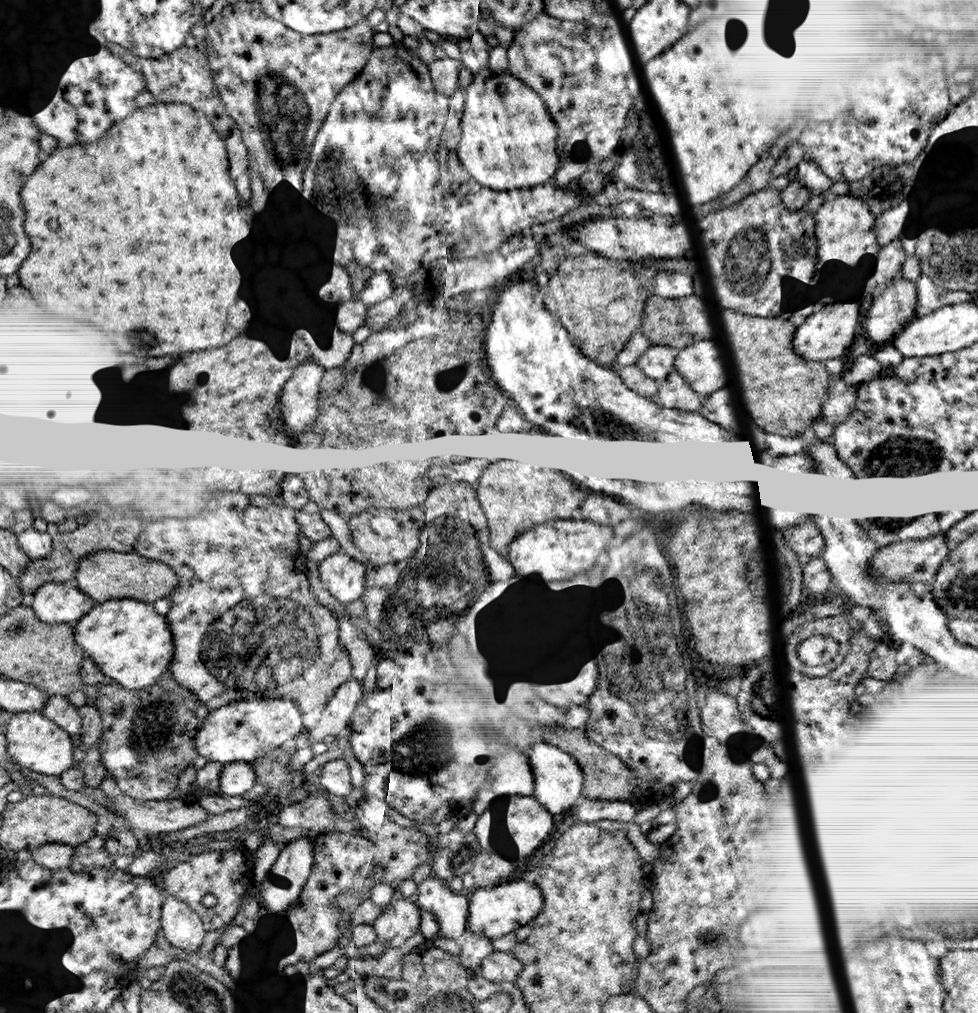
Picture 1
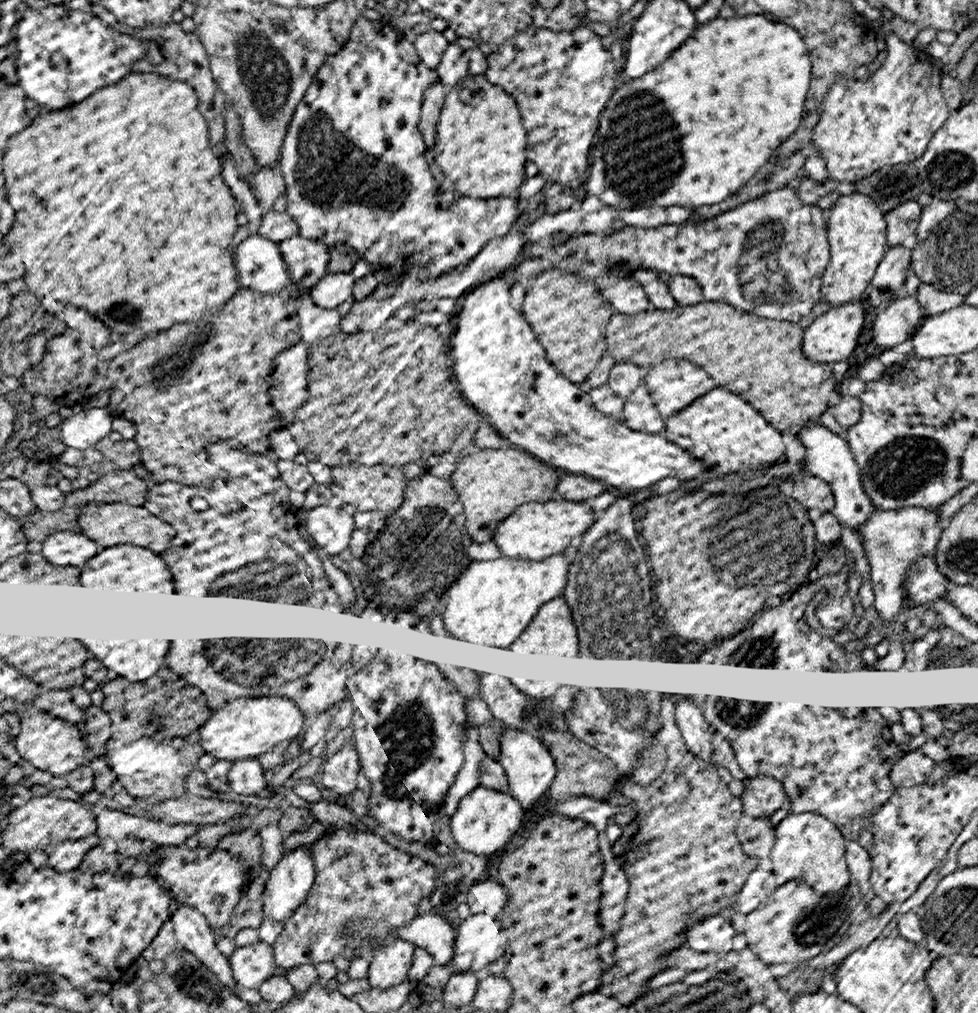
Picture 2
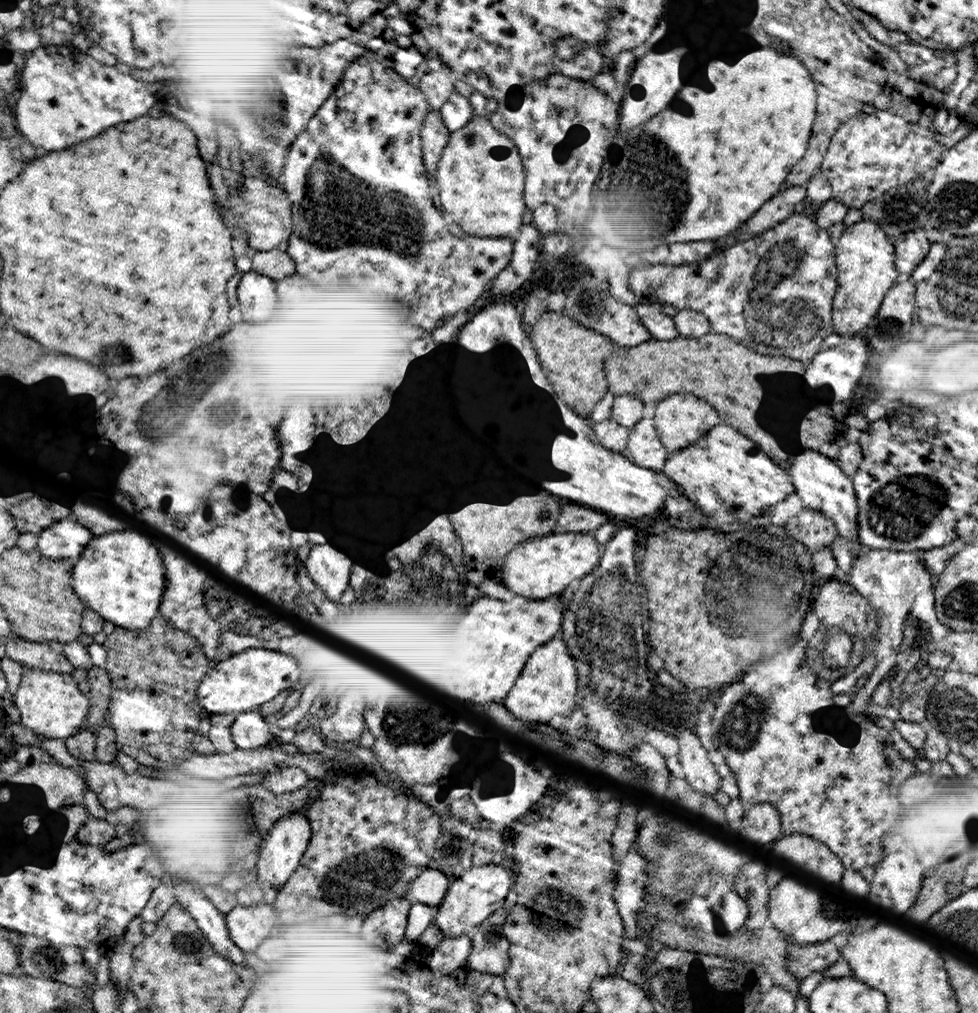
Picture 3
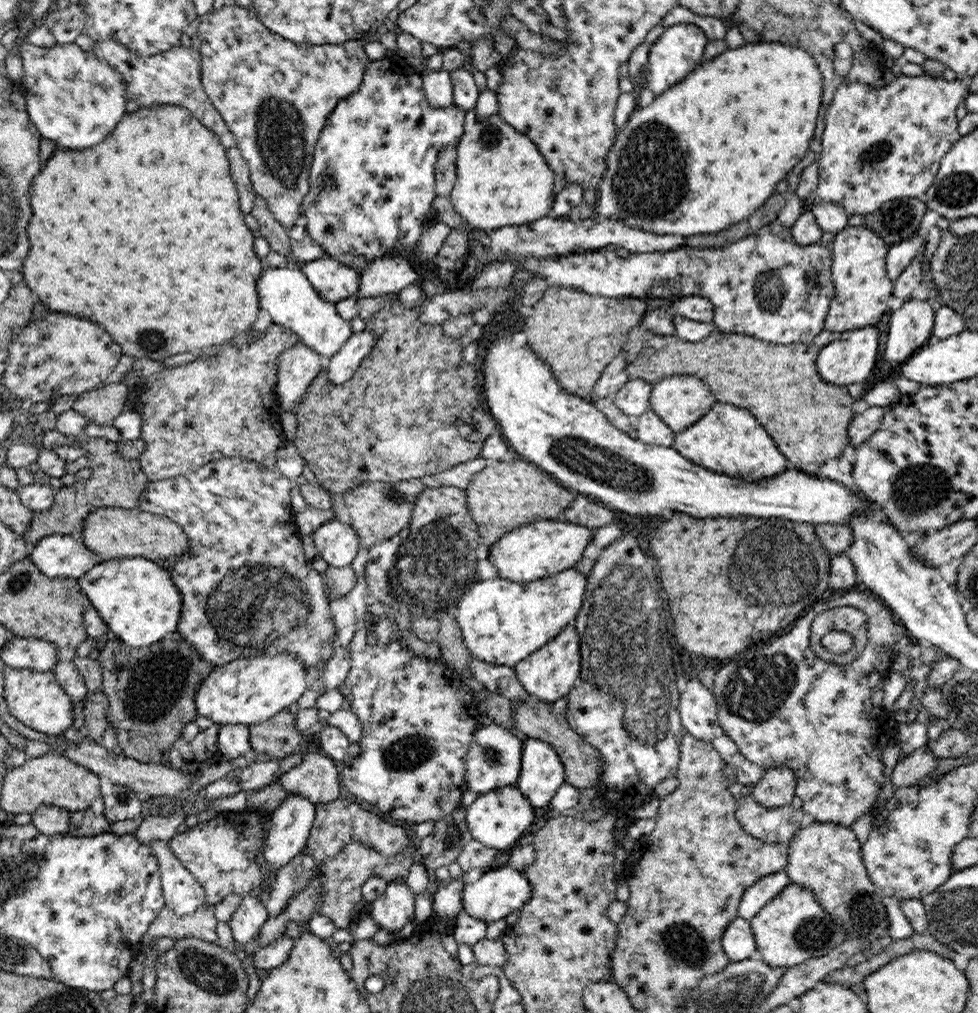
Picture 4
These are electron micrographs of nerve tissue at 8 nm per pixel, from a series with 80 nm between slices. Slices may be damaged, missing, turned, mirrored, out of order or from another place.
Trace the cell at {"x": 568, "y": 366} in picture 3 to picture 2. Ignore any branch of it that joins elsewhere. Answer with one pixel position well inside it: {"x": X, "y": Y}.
{"x": 571, "y": 318}

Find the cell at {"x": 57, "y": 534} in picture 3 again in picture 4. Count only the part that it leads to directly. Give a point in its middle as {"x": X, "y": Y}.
{"x": 59, "y": 556}

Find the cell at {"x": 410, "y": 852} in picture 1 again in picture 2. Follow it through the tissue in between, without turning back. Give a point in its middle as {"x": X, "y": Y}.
{"x": 363, "y": 890}

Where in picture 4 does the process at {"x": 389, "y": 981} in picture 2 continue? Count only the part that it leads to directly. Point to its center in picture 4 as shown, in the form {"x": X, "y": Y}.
{"x": 396, "y": 909}

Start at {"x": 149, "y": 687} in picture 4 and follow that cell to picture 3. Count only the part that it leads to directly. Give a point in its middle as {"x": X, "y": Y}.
{"x": 156, "y": 673}

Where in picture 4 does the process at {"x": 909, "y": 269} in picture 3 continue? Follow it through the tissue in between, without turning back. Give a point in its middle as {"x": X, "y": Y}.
{"x": 899, "y": 257}

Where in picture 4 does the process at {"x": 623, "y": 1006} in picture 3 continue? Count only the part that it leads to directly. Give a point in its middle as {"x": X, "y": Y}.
{"x": 608, "y": 1001}

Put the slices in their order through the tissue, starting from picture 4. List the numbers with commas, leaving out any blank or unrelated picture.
4, 1, 2, 3

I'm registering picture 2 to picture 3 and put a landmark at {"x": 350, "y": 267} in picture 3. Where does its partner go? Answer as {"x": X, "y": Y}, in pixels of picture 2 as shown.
{"x": 344, "y": 234}

